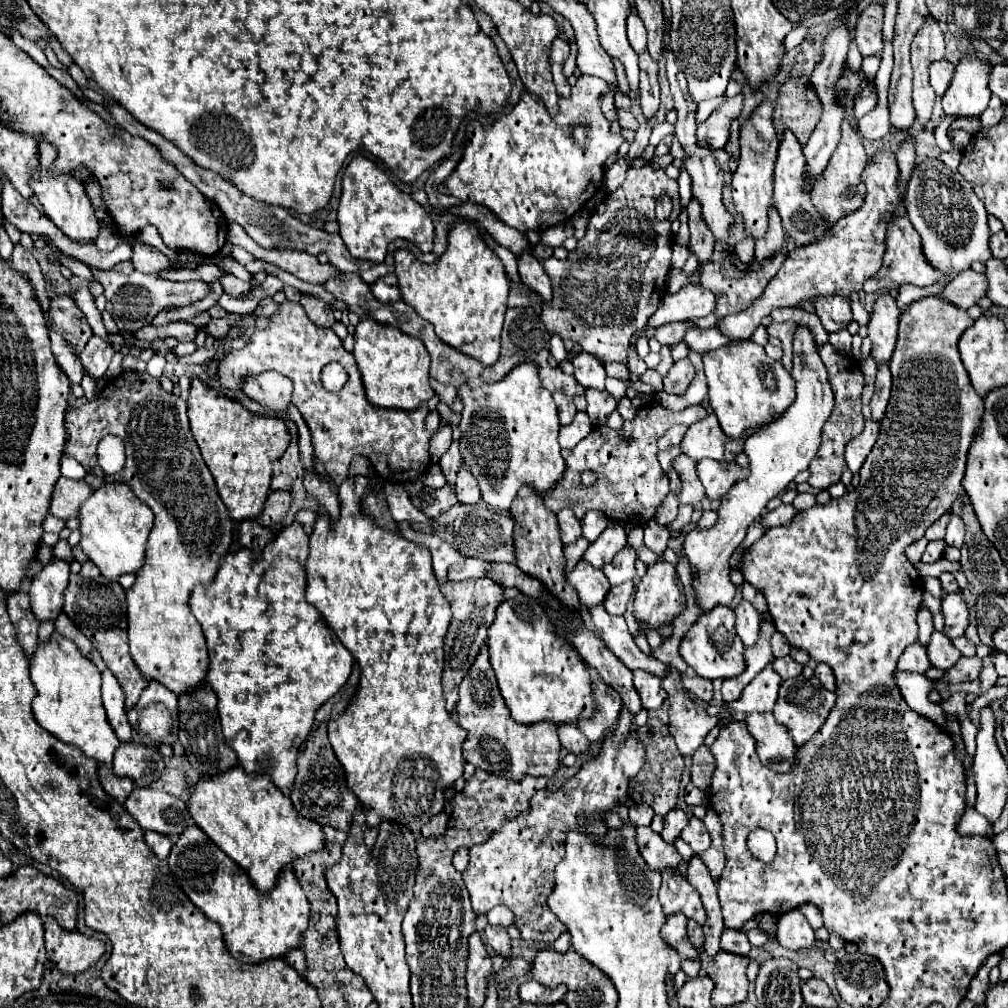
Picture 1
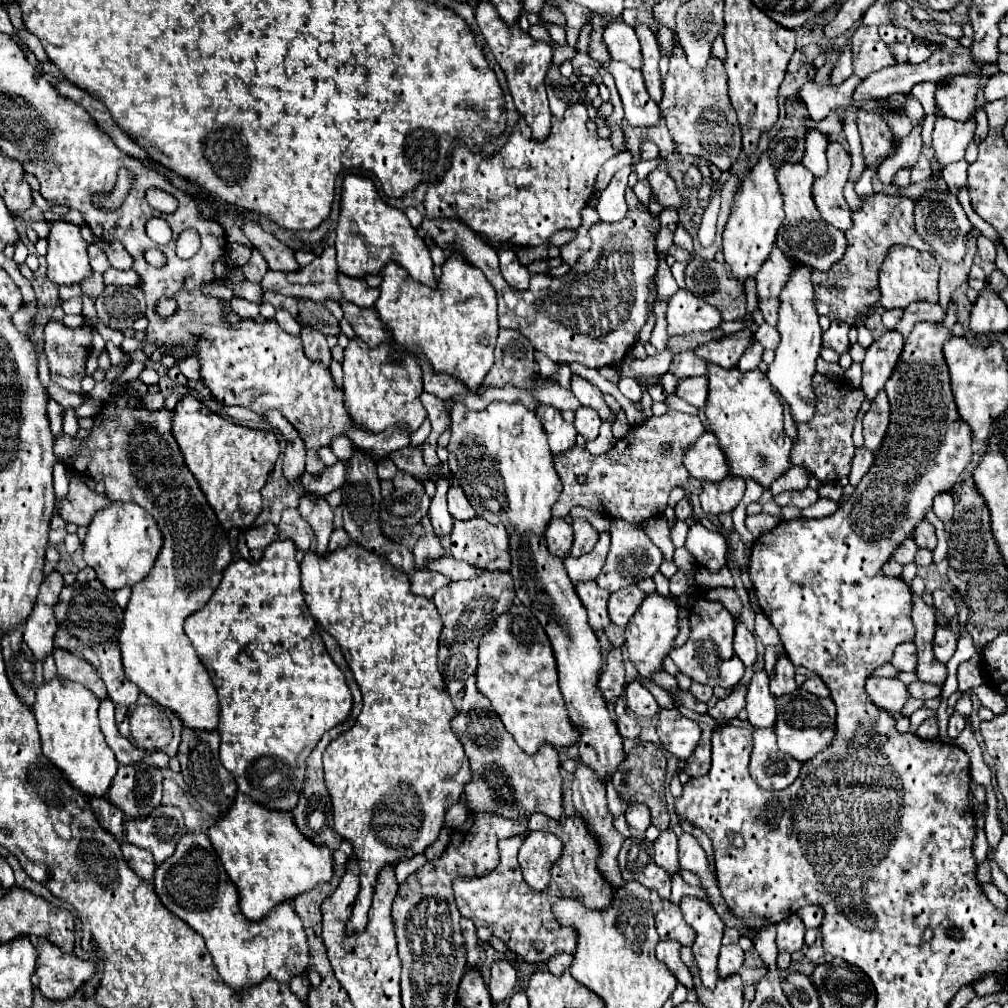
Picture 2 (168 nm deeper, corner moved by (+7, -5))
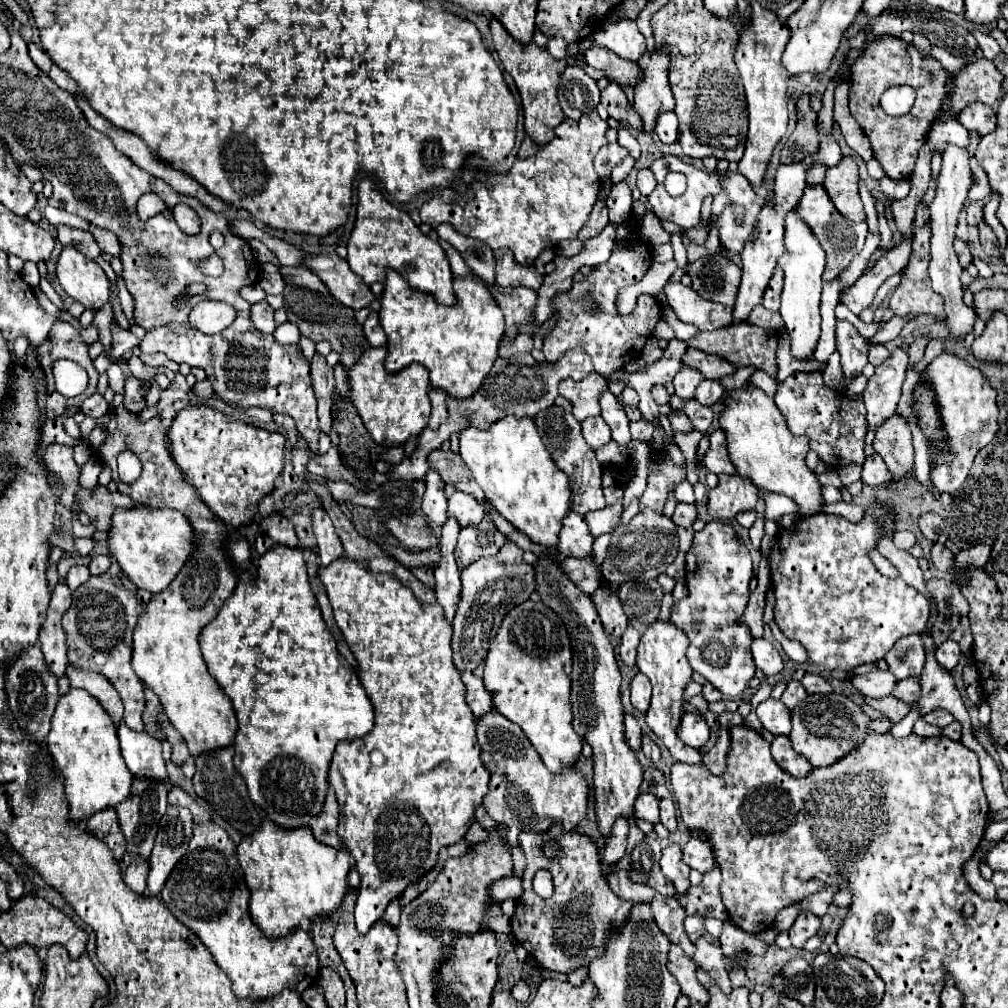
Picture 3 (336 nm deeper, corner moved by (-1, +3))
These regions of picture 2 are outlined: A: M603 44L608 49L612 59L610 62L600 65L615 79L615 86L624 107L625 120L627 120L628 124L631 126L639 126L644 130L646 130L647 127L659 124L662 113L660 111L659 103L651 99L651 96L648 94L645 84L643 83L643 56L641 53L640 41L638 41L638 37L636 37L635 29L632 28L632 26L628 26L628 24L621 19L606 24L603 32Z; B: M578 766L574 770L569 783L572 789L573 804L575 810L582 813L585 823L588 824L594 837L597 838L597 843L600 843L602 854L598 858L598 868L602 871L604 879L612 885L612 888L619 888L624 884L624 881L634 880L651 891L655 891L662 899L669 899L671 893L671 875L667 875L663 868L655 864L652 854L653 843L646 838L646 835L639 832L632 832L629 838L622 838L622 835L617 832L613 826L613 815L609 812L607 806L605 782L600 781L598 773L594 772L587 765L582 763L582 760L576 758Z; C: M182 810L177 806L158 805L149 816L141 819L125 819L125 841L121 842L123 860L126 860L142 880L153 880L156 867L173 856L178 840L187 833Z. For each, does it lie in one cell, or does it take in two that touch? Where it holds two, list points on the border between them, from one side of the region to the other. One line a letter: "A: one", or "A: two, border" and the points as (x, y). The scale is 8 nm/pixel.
A: two, border (612, 59), (620, 60), (641, 71)
B: two, border (624, 840), (616, 856), (623, 881)
C: two, border (125, 841), (127, 840), (130, 843), (149, 849), (156, 865)

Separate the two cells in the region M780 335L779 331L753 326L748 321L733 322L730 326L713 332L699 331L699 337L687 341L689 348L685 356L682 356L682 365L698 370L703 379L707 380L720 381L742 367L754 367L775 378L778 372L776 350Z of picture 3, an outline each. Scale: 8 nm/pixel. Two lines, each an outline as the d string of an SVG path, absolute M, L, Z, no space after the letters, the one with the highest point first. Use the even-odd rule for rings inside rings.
M748 321L733 322L730 326L714 330L713 332L699 331L699 337L688 340L689 347L694 347L706 352L727 359L737 368L754 367L755 370L762 370L772 378L777 376L778 364L776 363L776 350L781 332L760 328L749 324Z
M689 347L685 356L682 356L682 365L694 368L700 372L703 379L719 380L736 373L736 367L727 362L727 359L706 354L702 350Z

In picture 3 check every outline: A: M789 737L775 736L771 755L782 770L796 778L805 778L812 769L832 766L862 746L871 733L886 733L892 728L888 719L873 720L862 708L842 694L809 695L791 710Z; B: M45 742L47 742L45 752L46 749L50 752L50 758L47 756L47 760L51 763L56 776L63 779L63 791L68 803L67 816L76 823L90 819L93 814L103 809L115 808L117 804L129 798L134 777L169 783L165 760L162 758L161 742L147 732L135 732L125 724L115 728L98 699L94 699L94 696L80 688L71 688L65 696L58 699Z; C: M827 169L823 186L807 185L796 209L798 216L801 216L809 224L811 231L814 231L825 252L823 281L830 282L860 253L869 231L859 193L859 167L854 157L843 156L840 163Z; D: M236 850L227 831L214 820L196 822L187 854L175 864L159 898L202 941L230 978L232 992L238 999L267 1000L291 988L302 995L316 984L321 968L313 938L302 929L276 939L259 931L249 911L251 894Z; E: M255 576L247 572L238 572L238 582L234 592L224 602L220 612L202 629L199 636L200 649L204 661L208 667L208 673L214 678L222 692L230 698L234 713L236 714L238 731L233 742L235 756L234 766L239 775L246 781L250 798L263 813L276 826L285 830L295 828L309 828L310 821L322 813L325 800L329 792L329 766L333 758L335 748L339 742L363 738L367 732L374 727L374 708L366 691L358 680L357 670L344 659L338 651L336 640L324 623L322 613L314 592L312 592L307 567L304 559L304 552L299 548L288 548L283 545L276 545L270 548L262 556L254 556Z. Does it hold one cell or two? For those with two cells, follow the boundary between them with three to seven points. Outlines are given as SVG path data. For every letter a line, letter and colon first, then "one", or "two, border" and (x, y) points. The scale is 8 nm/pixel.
A: two, border (789, 737), (791, 747), (812, 768)
B: two, border (117, 728), (116, 734), (122, 759), (127, 769), (134, 776)
C: two, border (823, 186), (829, 200), (845, 217), (852, 221), (865, 221)
D: one
E: one

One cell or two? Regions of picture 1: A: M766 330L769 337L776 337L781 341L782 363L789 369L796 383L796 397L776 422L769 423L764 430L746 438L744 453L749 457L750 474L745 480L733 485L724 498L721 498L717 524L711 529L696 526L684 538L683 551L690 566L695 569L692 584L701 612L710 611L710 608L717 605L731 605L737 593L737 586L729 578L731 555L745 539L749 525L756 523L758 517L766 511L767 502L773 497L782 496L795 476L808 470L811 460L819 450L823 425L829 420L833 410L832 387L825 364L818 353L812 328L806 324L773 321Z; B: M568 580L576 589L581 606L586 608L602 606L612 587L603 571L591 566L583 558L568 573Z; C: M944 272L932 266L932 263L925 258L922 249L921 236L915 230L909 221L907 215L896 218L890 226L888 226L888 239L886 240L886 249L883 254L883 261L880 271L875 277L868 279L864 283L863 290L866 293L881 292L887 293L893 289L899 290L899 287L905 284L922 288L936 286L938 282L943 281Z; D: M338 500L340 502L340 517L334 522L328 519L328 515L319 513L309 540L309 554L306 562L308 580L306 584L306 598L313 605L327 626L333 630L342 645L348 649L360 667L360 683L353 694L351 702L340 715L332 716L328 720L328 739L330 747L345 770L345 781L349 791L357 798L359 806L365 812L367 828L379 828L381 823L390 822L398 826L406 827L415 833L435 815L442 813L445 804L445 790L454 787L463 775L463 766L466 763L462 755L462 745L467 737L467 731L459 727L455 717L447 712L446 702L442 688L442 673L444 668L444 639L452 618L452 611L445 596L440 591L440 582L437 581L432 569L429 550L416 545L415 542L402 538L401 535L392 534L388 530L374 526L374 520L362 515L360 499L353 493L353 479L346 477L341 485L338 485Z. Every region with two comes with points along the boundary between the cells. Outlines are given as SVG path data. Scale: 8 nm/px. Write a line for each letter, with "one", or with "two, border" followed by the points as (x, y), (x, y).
A: two, border (798, 324), (792, 335), (792, 356), (789, 368)
B: one
C: one
D: one

